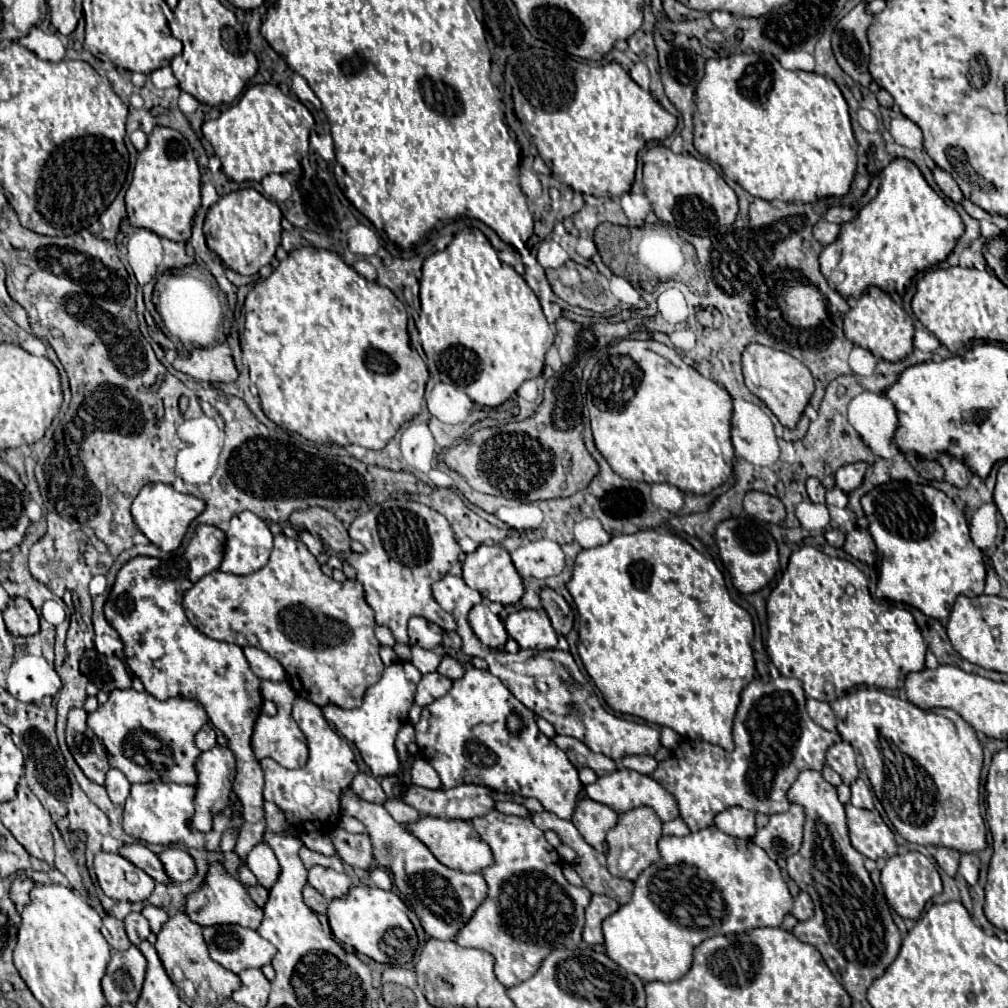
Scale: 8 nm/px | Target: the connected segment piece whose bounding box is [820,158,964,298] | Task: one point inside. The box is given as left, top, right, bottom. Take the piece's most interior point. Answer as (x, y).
(904, 228)

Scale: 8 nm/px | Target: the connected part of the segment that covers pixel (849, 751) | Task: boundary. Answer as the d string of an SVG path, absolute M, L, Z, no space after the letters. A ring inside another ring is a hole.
M840 742L840 744L834 744L832 748L828 748L826 766L830 766L834 772L838 772L844 784L852 784L858 778L856 752L848 742Z

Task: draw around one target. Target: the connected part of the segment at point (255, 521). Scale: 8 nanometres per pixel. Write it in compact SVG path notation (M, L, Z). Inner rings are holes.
M236 514L226 530L226 554L220 570L242 576L260 570L270 558L272 540L268 524L256 514Z

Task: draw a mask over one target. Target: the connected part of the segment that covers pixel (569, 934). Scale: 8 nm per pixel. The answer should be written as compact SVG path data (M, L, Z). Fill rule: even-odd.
M498 810L488 816L470 820L476 834L490 846L494 864L482 870L482 876L498 876L498 890L490 888L486 900L474 916L456 934L456 942L468 948L480 948L494 956L496 978L506 986L516 986L536 974L542 960L552 948L574 950L582 942L584 908L590 902L590 892L584 886L572 886L562 878L560 858L546 842L544 832L528 818L506 816ZM554 926L554 942L552 942Z

